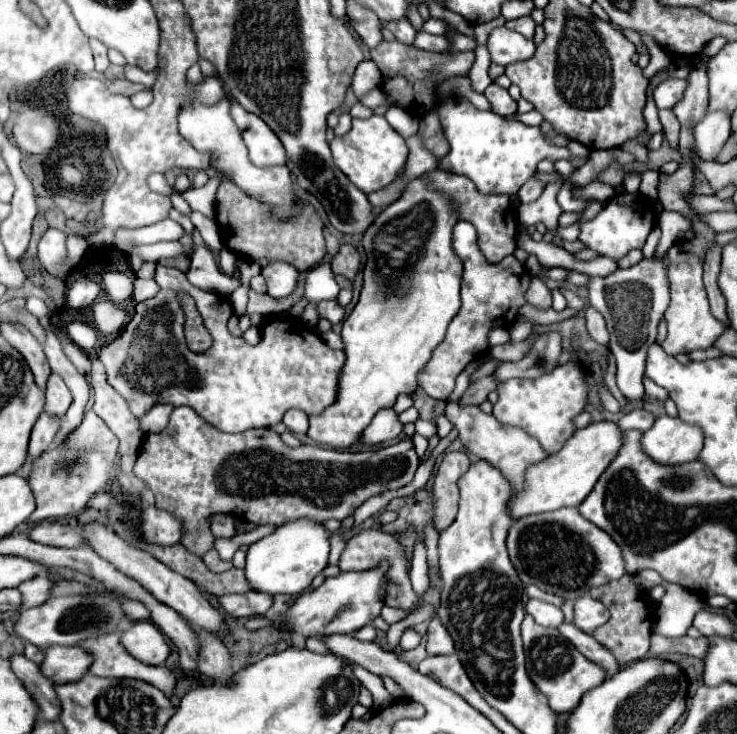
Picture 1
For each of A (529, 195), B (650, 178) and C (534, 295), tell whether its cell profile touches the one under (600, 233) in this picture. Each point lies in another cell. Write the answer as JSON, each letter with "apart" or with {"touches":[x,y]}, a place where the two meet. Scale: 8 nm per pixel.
{"A":"apart","B":{"touches":[646,196]},"C":"apart"}

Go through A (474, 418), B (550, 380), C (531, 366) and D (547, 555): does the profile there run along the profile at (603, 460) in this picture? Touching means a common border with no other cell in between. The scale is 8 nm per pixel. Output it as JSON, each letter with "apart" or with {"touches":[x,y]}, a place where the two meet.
{"A":{"touches":[525,472]},"B":{"touches":[564,445]},"C":"apart","D":{"touches":[545,511]}}

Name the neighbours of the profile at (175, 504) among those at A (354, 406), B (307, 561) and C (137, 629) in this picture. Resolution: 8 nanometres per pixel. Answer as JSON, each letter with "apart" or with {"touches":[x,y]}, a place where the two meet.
{"A":{"touches":[331,448]},"B":{"touches":[301,517]},"C":"apart"}

